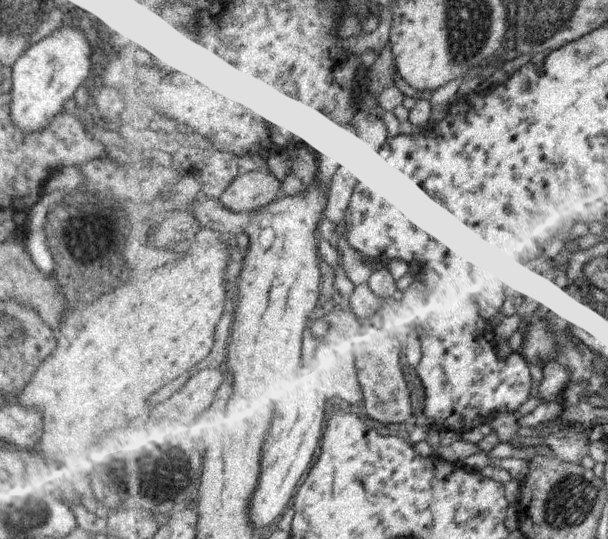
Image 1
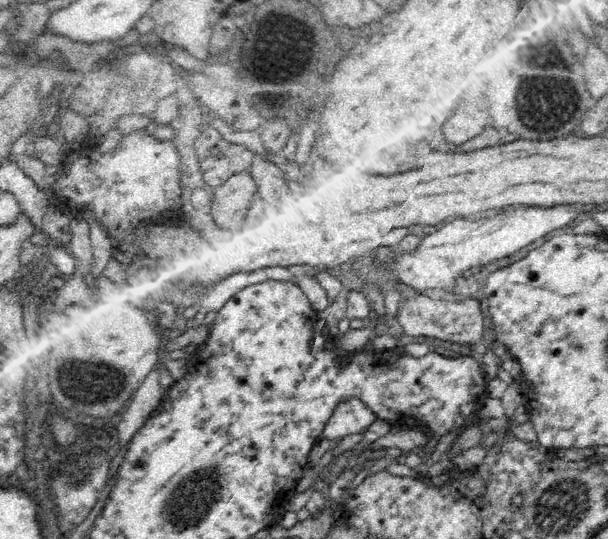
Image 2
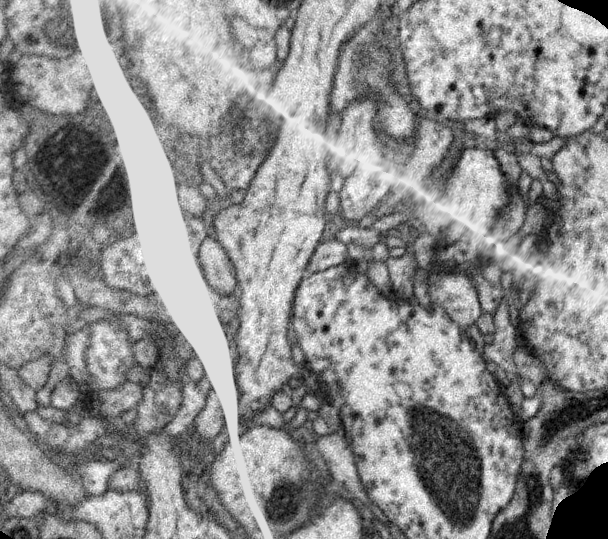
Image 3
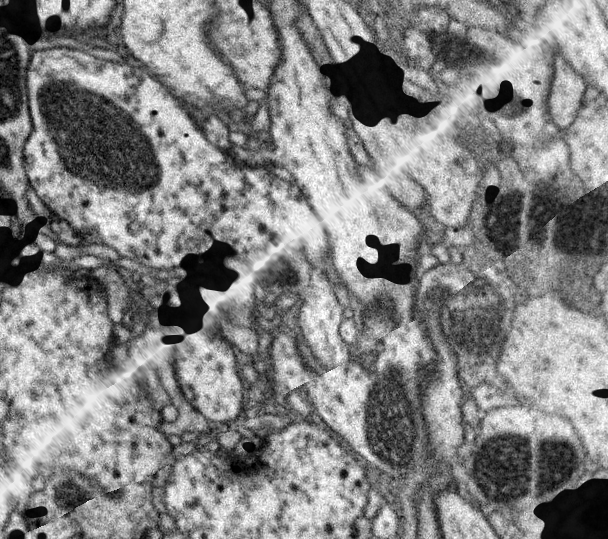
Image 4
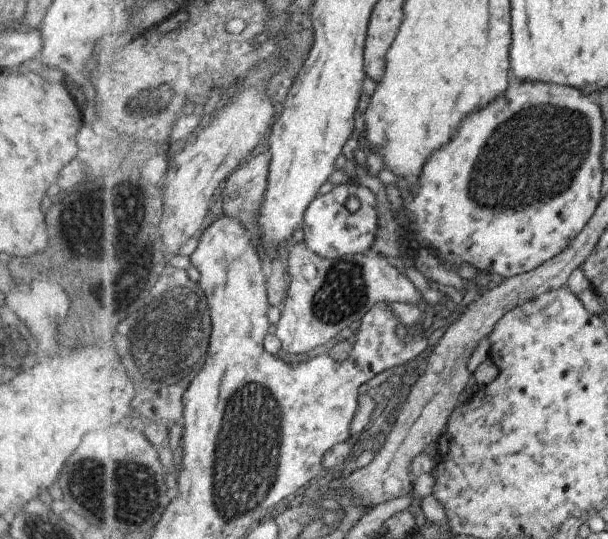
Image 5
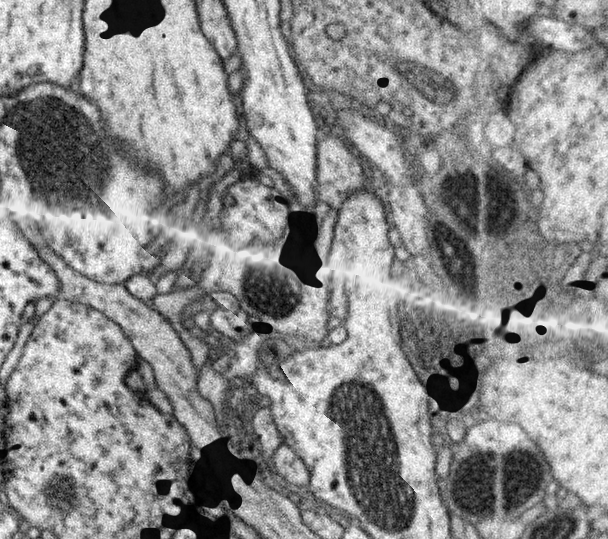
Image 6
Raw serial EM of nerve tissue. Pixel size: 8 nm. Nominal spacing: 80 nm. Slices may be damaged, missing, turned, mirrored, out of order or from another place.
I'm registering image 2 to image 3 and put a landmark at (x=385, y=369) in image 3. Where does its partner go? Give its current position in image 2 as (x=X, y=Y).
(x=245, y=395)

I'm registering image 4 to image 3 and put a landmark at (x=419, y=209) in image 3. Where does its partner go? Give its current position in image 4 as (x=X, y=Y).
(x=259, y=332)

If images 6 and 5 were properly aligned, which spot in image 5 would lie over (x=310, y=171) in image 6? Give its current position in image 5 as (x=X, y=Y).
(x=279, y=181)

